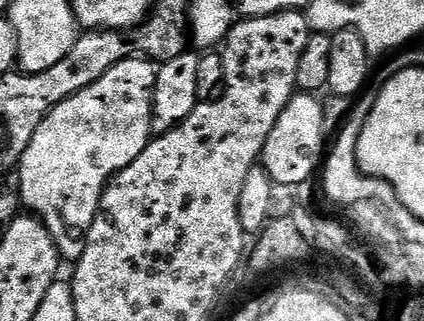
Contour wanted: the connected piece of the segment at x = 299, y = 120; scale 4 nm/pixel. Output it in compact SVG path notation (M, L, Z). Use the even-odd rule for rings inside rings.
M295 94L280 114L280 118L276 118L276 126L272 126L272 134L268 134L260 157L261 167L266 169L275 185L302 184L314 171L314 175L319 171L320 161L324 156L322 143L326 140L326 112L318 99L319 97L314 94Z

